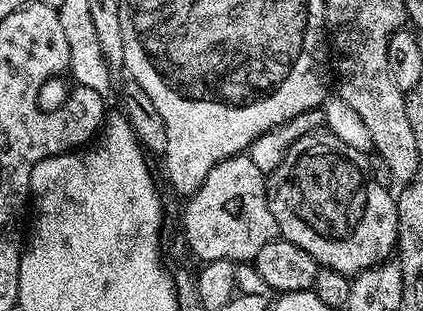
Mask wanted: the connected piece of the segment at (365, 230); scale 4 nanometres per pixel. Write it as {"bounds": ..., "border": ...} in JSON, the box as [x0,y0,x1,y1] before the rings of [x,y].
{"bounds":[266,131,399,275],"border":[[[316,131],[297,139],[297,143],[293,143],[293,147],[289,147],[289,151],[285,151],[281,163],[269,174],[266,182],[269,211],[273,211],[273,219],[279,228],[279,237],[289,243],[297,243],[297,247],[301,247],[301,251],[309,251],[309,255],[313,255],[313,259],[318,261],[322,268],[354,275],[381,264],[396,252],[399,239],[399,207],[393,193],[391,197],[392,190],[386,185],[378,185],[368,170],[365,154],[357,151],[357,147],[348,147],[346,143],[341,143],[341,139],[337,139],[337,135],[326,131]]]}

